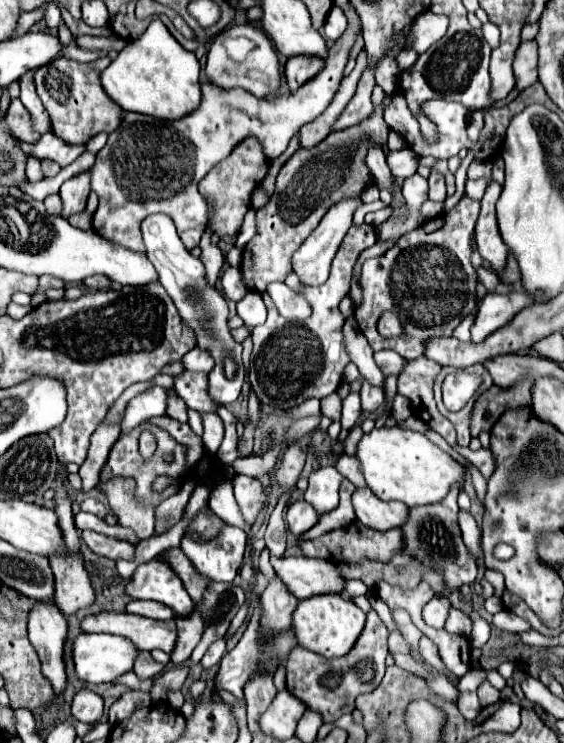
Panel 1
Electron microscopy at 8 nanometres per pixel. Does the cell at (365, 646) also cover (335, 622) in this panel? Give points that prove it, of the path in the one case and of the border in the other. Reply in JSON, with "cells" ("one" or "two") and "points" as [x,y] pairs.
{"cells":"two","points":[[298,643],[328,659],[341,657],[351,650],[359,634],[363,631],[366,614]]}

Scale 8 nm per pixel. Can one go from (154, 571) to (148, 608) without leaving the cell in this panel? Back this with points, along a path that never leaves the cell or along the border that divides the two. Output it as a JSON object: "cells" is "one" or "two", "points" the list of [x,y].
{"cells":"two","points":[[132,599],[154,600],[155,602],[162,602],[164,605],[167,605],[169,606],[169,608],[173,609],[175,617]]}

